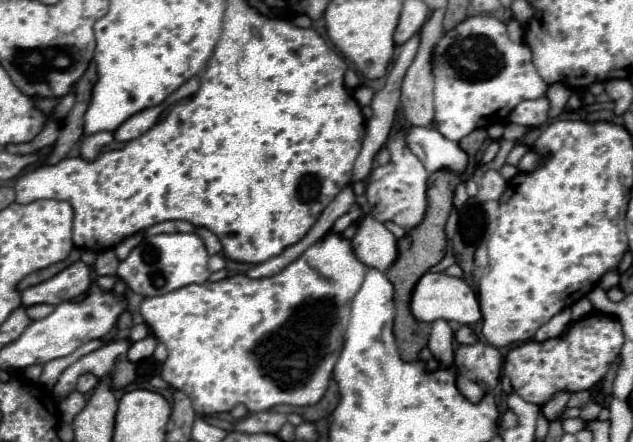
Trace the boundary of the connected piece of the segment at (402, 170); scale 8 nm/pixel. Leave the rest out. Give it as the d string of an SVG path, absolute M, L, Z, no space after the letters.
M403 131L395 133L395 137L387 143L387 149L391 153L391 161L385 167L377 167L371 171L369 183L365 187L365 195L367 195L367 203L371 205L371 215L377 221L385 223L386 228L399 239L406 234L405 229L409 231L411 227L417 227L425 219L427 179L432 173L425 171L423 163L409 151Z

